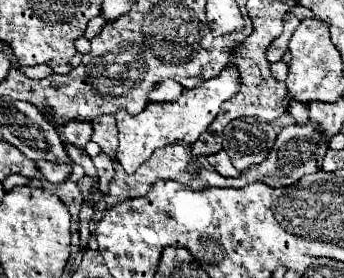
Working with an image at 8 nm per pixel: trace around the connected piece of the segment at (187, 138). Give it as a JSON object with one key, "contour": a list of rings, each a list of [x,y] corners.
{"contour":[[[228,65],[218,77],[208,79],[202,83],[202,87],[196,87],[196,91],[184,91],[178,101],[174,103],[152,103],[146,105],[146,109],[140,115],[126,115],[124,111],[118,111],[116,115],[116,127],[118,127],[118,149],[116,149],[116,161],[124,167],[126,173],[134,173],[158,147],[166,147],[170,143],[182,141],[186,145],[194,145],[194,141],[208,129],[208,125],[216,119],[220,105],[228,101],[232,95],[236,95],[240,83],[238,83],[238,71],[234,71],[232,65]]]}

